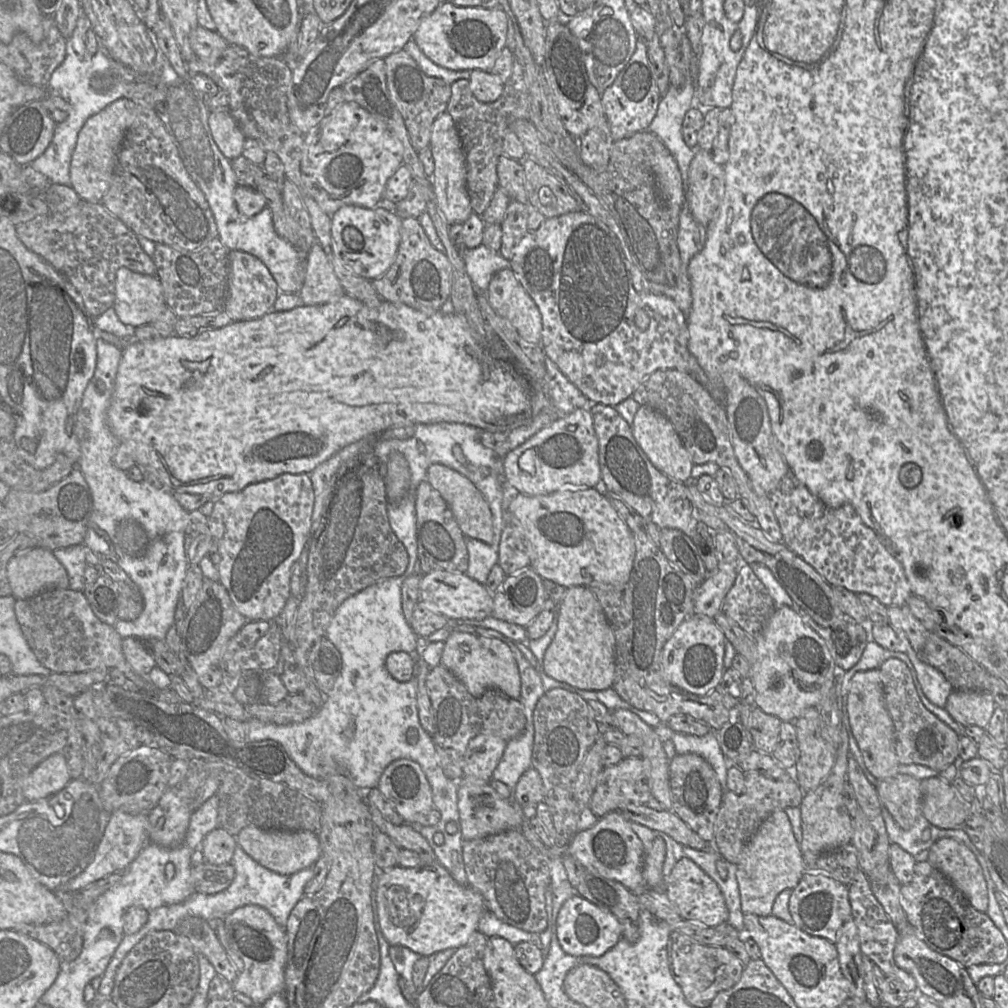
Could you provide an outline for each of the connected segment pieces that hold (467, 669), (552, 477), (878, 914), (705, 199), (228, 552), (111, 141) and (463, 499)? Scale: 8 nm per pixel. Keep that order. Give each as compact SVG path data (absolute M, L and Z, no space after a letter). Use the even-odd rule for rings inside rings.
M452 631L444 642L441 665L456 676L474 697L481 697L489 689L498 689L519 700L521 678L511 649L493 637Z
M587 407L559 416L503 457L504 479L518 493L542 496L562 489L595 488L601 480L599 443Z
M859 870L848 885L848 895L852 919L857 927L863 956L869 958L886 975L894 976L900 980L909 993L918 993L915 979L908 972L898 967L894 960L894 949L899 939L899 932L874 896L871 890L871 882L863 871Z
M695 152L686 184L687 205L704 228L713 220L726 189L724 165L713 159L711 152Z
M285 473L210 501L214 506L208 526L221 557L216 566L218 581L248 621L272 622L291 596L291 568L311 531L314 490L310 476Z
M120 98L88 118L81 128L70 164L70 186L81 199L101 203L111 185L124 136L135 119L136 105L130 99Z
M434 463L427 469L427 481L448 504L465 537L493 543L493 517L489 505L468 478L445 465Z

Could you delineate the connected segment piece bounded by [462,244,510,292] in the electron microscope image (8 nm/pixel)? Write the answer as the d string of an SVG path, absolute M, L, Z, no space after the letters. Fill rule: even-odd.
M485 244L476 248L466 248L462 259L466 273L478 291L487 291L493 276L500 270L509 269L510 262L499 252Z

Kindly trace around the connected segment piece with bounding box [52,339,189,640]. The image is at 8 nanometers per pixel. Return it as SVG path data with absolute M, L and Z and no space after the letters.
M97 339L96 349L95 372L83 393L74 421L74 433L80 445L77 468L90 488L93 508L84 542L52 553L67 572L69 588L80 592L84 588L88 565L97 566L101 557L116 563L138 586L144 606L135 620L118 619L114 630L122 639L164 640L175 622L175 611L188 568L184 536L189 512L182 508L170 490L157 489L144 481L133 481L114 464L113 456L119 441L110 428L108 409L124 349L103 339Z

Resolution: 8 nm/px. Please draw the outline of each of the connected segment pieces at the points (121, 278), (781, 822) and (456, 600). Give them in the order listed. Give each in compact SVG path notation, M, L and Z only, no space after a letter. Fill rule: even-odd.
M122 267L116 272L115 300L112 308L120 321L131 327L150 324L165 305L163 287L156 276L144 275Z
M783 810L773 812L764 820L743 848L736 865L741 911L744 915L769 916L773 903L784 889L793 889L805 870L799 842Z
M433 570L422 574L420 581L420 600L427 602L432 608L447 619L481 620L493 613L493 595L478 581L466 573Z

